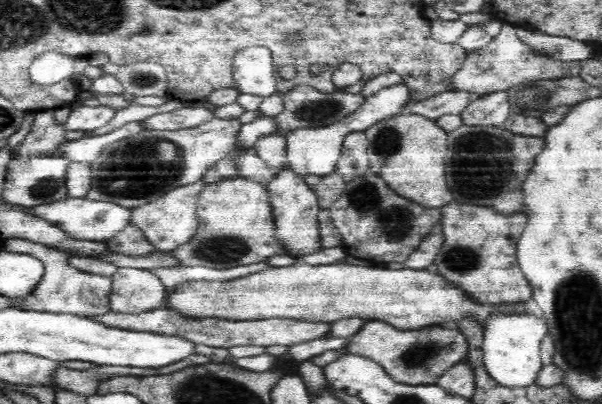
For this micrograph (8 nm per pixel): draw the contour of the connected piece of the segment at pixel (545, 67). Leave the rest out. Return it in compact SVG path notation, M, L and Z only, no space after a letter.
M503 23L500 33L493 38L493 42L477 53L467 55L460 70L447 76L443 84L452 91L478 92L482 94L507 91L516 86L530 81L562 80L562 78L578 78L581 73L581 63L562 64L549 58L540 58L534 55L524 43L517 38L517 29Z

